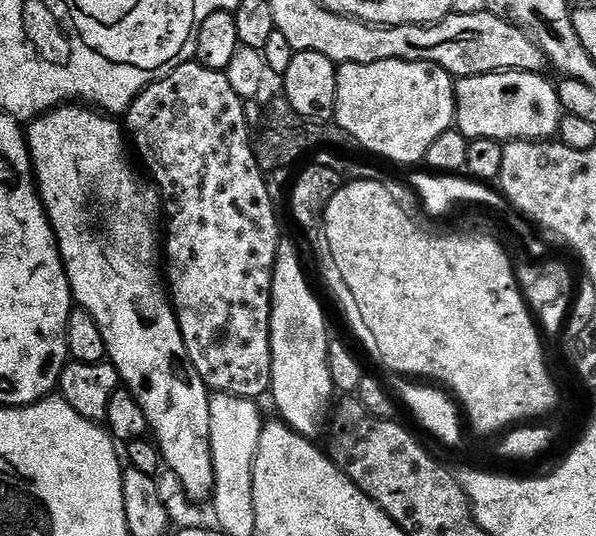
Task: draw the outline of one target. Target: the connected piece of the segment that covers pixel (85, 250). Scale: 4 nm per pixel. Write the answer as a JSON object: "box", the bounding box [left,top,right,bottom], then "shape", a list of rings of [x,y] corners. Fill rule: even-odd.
{"box":[25,103,214,502],"shape":[[[63,103],[58,108],[42,114],[41,117],[35,117],[33,121],[29,122],[28,128],[25,130],[26,146],[30,148],[34,176],[38,182],[38,193],[42,197],[42,205],[46,208],[46,214],[50,216],[50,225],[58,239],[58,250],[62,255],[62,262],[70,280],[70,292],[74,294],[75,302],[81,308],[87,309],[92,315],[92,319],[96,319],[96,323],[104,335],[110,364],[117,367],[119,378],[124,382],[125,388],[134,392],[134,398],[140,403],[140,407],[144,407],[144,415],[152,427],[152,437],[161,452],[161,460],[164,462],[165,468],[170,468],[178,476],[183,491],[192,500],[209,502],[214,491],[214,456],[210,446],[212,393],[190,362],[190,356],[181,335],[181,327],[178,326],[178,314],[174,311],[171,296],[164,284],[164,202],[162,194],[153,180],[136,164],[123,126],[119,122],[118,126],[114,121],[117,120],[113,116],[107,115],[97,108],[87,107],[82,103]],[[146,373],[150,373],[150,381],[158,381],[158,385],[134,385],[134,381],[146,381]]]}

